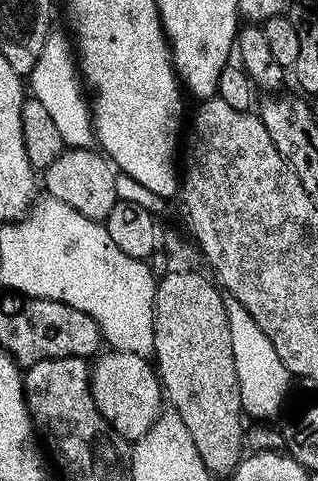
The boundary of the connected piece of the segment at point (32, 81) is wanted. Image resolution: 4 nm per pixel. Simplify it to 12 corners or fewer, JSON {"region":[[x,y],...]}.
{"region":[[48,31],[26,75],[65,147],[91,147],[73,39]]}

